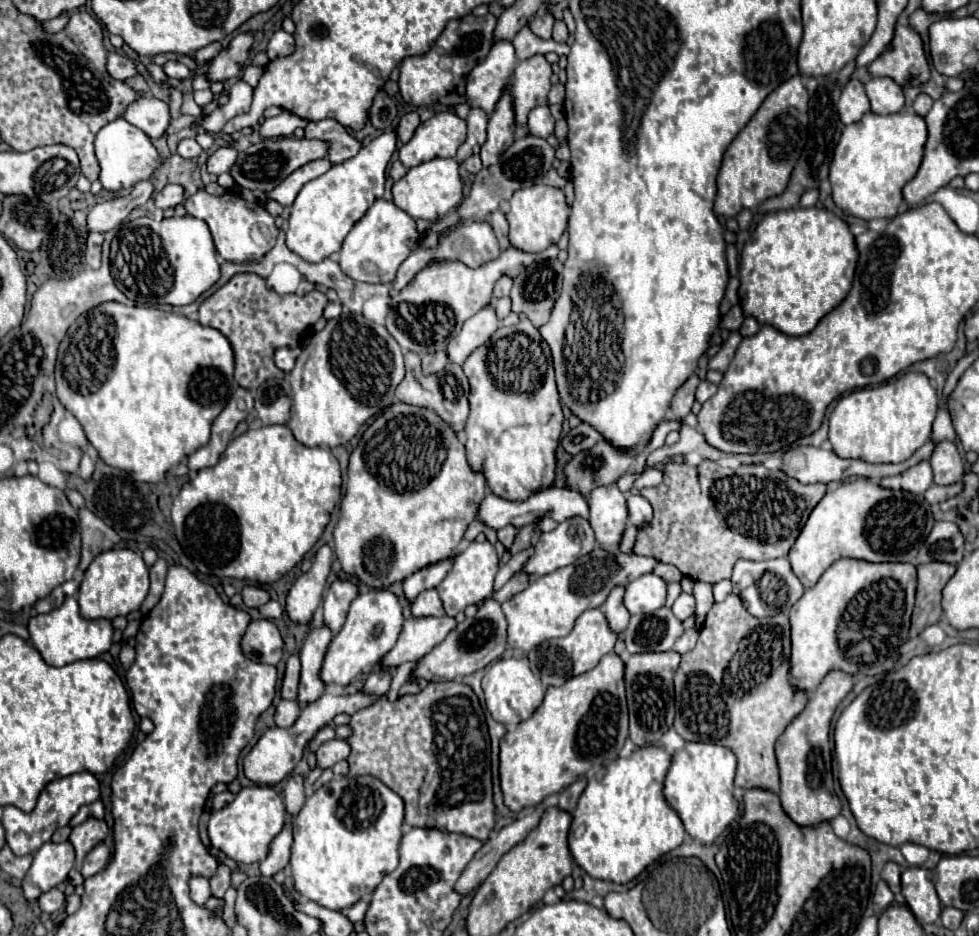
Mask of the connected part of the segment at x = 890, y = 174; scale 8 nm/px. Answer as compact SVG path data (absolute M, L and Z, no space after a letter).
M866 112L860 122L844 128L834 148L830 164L830 184L834 204L850 216L862 220L892 218L902 204L902 188L908 184L922 162L926 142L926 122L918 114L896 112L878 116Z

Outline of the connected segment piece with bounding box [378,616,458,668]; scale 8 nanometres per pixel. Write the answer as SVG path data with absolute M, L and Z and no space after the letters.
M412 616L404 622L402 634L396 642L396 646L382 656L378 666L400 666L404 662L414 662L420 660L424 654L428 654L434 646L438 646L450 630L456 628L456 618L452 616L442 616L442 618L422 618L414 620Z

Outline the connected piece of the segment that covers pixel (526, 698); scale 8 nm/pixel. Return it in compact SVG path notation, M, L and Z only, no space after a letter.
M500 658L498 662L494 662L482 678L482 688L486 694L486 708L490 710L492 718L504 726L514 726L530 718L534 710L542 704L546 692L546 686L538 680L538 676L532 674L526 658Z

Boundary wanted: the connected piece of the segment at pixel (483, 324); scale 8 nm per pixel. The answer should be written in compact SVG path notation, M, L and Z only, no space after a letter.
M488 306L482 312L478 312L476 316L472 316L464 326L462 332L448 342L446 354L448 360L454 364L462 364L478 346L486 344L486 340L498 330L498 320L494 314L494 308Z

